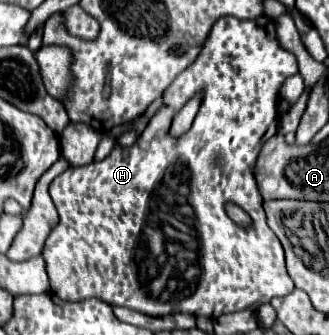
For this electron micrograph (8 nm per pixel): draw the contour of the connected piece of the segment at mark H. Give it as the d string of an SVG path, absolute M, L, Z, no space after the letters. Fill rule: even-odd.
M234 16L218 18L214 22L214 26L212 26L212 32L208 34L208 40L202 46L202 52L194 60L194 64L188 66L184 72L180 72L176 76L176 80L164 90L162 106L150 118L148 126L138 136L134 146L130 146L126 150L114 150L114 152L110 152L110 156L106 156L100 162L92 162L92 164L80 166L80 168L68 168L56 180L52 180L52 200L56 204L56 208L58 208L60 224L52 230L52 236L48 236L44 252L42 252L44 258L46 258L48 276L50 276L50 290L58 298L62 298L62 300L76 302L76 300L84 300L84 298L94 298L96 296L96 298L108 302L110 306L126 306L130 310L136 310L136 312L142 312L142 314L148 314L148 316L164 316L164 314L188 312L188 314L206 316L206 318L218 318L222 314L246 310L246 308L250 308L256 302L264 304L264 302L270 302L270 298L274 298L274 296L290 294L294 290L294 282L288 276L286 266L284 266L284 250L280 246L280 240L276 238L276 234L272 234L272 230L266 224L266 216L264 216L264 208L262 208L262 196L260 196L260 190L258 190L256 180L254 180L254 162L256 162L256 156L260 152L260 146L270 136L274 136L276 130L278 130L276 98L278 98L280 84L284 82L284 78L288 78L288 76L298 72L296 57L292 52L284 50L280 46L278 38L276 38L274 20L270 20L266 16L258 16L254 20L238 20ZM198 90L204 94L204 100L202 100L200 112L198 112L192 128L186 134L182 134L180 138L170 136L170 122L172 122L174 114ZM228 202L240 206L246 214L250 214L252 224L244 228L244 226L238 226L234 220L230 220L226 210L224 210L224 206Z

